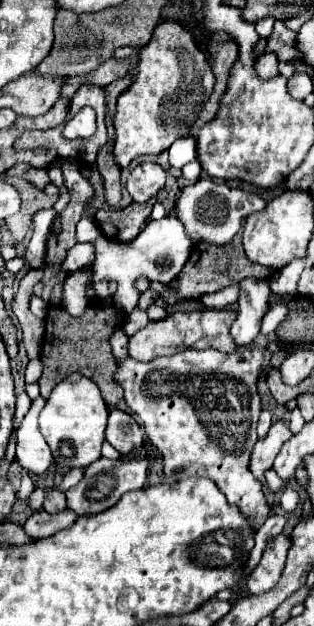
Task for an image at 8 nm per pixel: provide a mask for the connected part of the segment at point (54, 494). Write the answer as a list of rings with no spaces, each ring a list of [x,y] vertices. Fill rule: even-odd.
[[[39,482],[37,486],[41,486],[41,488],[47,490],[47,498],[45,498],[43,510],[47,510],[47,512],[61,512],[61,510],[67,508],[67,504],[65,504],[65,494],[63,494],[63,492],[59,492],[59,490],[55,490],[55,488],[49,490],[49,486],[47,486],[45,482]]]

